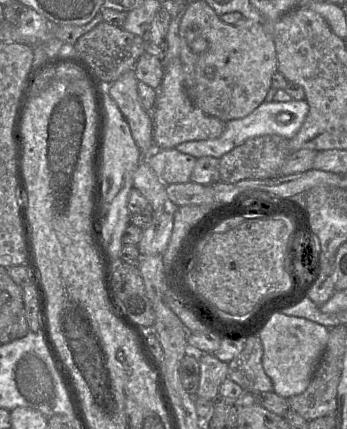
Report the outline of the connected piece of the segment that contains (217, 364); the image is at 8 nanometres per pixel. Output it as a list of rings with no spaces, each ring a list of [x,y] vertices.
[[[214,354],[199,357],[200,381],[195,397],[212,401],[219,395],[219,387],[228,377],[228,363],[219,360]]]

